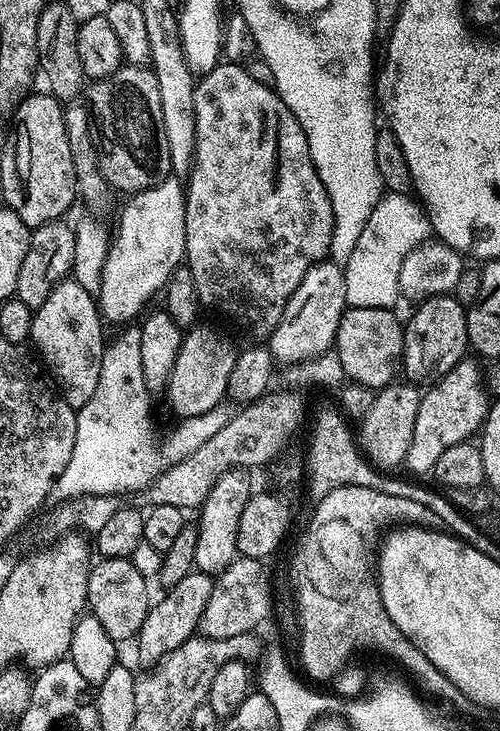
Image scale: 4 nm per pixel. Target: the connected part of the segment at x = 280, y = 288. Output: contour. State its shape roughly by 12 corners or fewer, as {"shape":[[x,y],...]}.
{"shape":[[275,87],[194,90],[184,258],[271,336],[334,214]]}

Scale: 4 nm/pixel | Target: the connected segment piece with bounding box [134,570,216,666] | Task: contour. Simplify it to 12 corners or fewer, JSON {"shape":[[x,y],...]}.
{"shape":[[193,571],[153,603],[134,647],[157,664],[197,635],[214,590]]}

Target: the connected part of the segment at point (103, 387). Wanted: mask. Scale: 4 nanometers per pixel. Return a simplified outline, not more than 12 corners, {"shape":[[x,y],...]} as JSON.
{"shape":[[140,329],[102,354],[74,454],[48,500],[127,497],[238,408],[221,402],[152,445]]}

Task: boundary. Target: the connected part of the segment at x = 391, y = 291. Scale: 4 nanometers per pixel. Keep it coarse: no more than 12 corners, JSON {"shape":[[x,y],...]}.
{"shape":[[381,196],[342,265],[348,308],[395,309],[432,235],[419,199]]}

